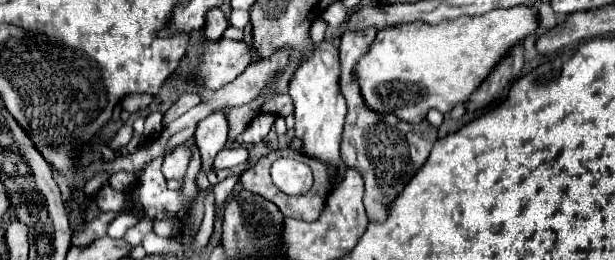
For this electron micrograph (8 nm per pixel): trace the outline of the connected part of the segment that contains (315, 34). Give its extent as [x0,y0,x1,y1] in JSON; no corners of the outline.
[310,17,327,44]

